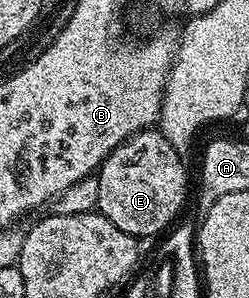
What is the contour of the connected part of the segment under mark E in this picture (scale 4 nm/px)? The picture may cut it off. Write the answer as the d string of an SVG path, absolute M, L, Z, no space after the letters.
M151 128L133 134L106 157L96 171L100 196L97 213L103 214L120 232L145 240L158 234L186 202L186 166L183 155L168 144L161 129Z

